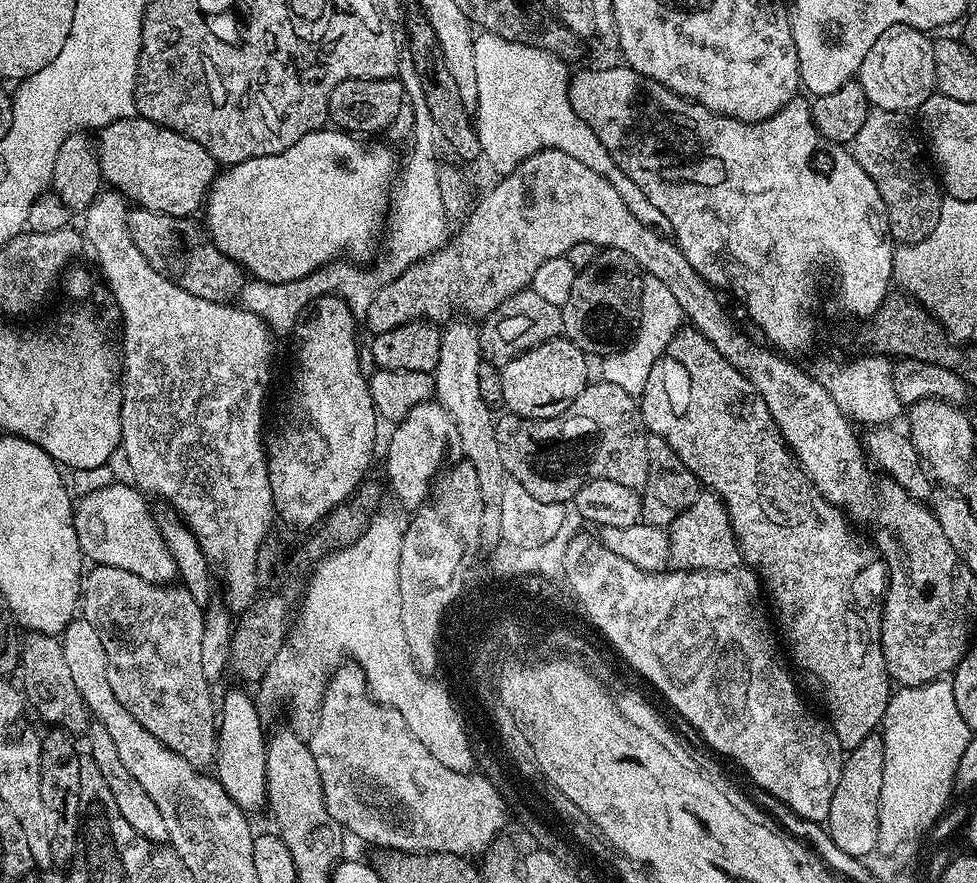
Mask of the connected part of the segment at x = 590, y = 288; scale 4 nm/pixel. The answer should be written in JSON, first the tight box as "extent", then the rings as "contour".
{"extent":[560,248,644,358],"contour":[[[617,248],[600,250],[590,266],[577,271],[570,298],[560,305],[563,335],[596,358],[631,344],[640,328],[643,281],[644,276],[630,254],[622,254]]]}

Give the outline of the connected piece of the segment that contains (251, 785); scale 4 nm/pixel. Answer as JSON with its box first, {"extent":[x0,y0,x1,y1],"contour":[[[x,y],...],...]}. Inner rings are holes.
{"extent":[214,688,267,814],"contour":[[[234,688],[220,700],[217,727],[217,754],[214,772],[222,787],[248,814],[264,808],[267,803],[265,790],[267,735],[257,703],[242,690]]]}

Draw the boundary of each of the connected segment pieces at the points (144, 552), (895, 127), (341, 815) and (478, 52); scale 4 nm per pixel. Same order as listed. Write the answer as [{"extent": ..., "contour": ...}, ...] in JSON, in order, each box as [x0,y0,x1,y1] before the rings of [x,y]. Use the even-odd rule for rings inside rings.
[{"extent":[72,482,178,585],"contour":[[[115,482],[104,489],[81,495],[75,501],[72,517],[81,553],[87,559],[89,556],[93,565],[126,570],[151,584],[167,585],[178,576],[175,559],[163,540],[161,525],[158,522],[156,525],[148,509],[145,493],[128,484]]]},{"extent":[850,108,942,244],"contour":[[[881,108],[869,111],[862,130],[858,130],[852,139],[850,151],[858,166],[862,166],[862,170],[870,174],[874,186],[878,186],[882,202],[886,202],[888,228],[893,241],[917,244],[934,230],[934,226],[938,226],[942,188],[933,169],[924,165],[921,141],[914,131],[913,121],[911,124],[908,120],[911,119],[902,112],[887,112]]]},{"extent":[307,662,505,858],"contour":[[[345,662],[331,673],[328,685],[324,688],[324,697],[320,703],[316,728],[312,732],[312,737],[307,741],[310,754],[314,754],[314,762],[318,766],[318,778],[322,778],[324,797],[326,798],[326,806],[330,810],[330,818],[334,818],[334,822],[338,822],[345,833],[352,835],[353,832],[358,839],[365,840],[368,844],[376,844],[372,846],[380,850],[393,848],[399,852],[445,852],[469,858],[475,857],[475,852],[477,854],[487,852],[497,843],[498,837],[496,835],[504,828],[505,797],[501,796],[491,781],[481,774],[459,772],[458,770],[450,770],[450,766],[442,766],[442,762],[438,762],[438,758],[434,758],[434,754],[430,754],[430,750],[426,750],[426,746],[422,746],[422,742],[418,742],[418,738],[414,738],[414,734],[406,726],[406,718],[402,718],[402,714],[398,714],[398,710],[388,708],[385,704],[379,704],[374,699],[368,690],[364,671],[360,669],[359,664]]]},{"extent":[474,31,672,234],"contour":[[[481,31],[475,37],[474,66],[478,73],[478,102],[474,109],[474,124],[477,134],[483,141],[483,155],[492,156],[492,168],[500,176],[508,176],[526,158],[544,150],[562,150],[570,154],[570,158],[578,158],[594,174],[602,174],[618,194],[622,194],[622,202],[630,206],[630,210],[643,223],[661,234],[671,233],[672,227],[630,182],[628,175],[610,158],[606,146],[598,142],[598,134],[574,114],[574,106],[570,106],[568,82],[569,65],[541,48],[526,46],[518,42],[510,42],[506,38],[496,36],[492,32]]]}]

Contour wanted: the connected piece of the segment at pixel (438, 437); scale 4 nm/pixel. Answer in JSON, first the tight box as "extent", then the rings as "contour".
{"extent":[384,402,456,510],"contour":[[[421,402],[411,408],[393,428],[396,429],[388,440],[388,453],[384,456],[388,484],[408,510],[415,510],[428,499],[436,477],[445,467],[448,443],[456,440],[456,423],[440,403]]]}

